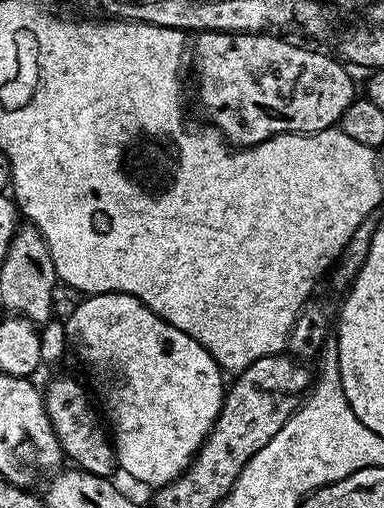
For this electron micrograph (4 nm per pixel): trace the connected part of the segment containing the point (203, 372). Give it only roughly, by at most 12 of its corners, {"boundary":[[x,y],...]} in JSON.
{"boundary":[[125,292],[67,317],[119,471],[178,479],[224,407],[190,334]]}

